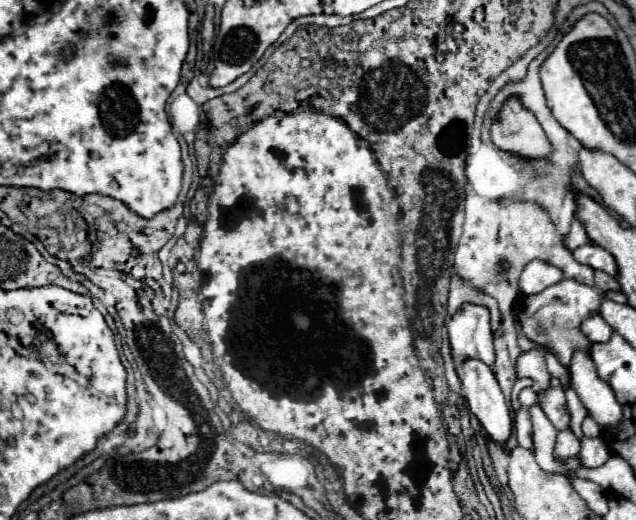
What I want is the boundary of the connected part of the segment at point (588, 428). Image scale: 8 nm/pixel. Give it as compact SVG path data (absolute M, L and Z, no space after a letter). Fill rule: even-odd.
M587 416L583 422L583 434L587 438L597 438L597 436L601 436L601 426L591 416Z

